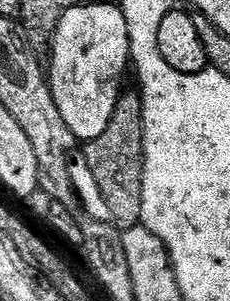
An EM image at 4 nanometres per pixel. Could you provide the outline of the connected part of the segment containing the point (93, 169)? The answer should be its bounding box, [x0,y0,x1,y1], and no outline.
[86,94,144,229]

